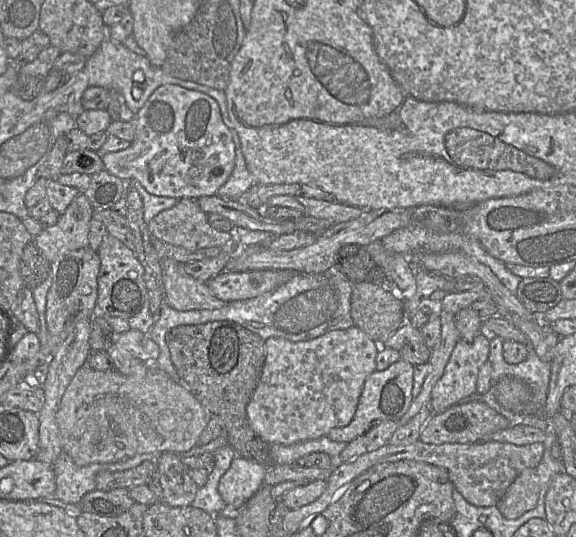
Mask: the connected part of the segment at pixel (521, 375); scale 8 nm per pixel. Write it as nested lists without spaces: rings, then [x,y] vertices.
[[[496,336],[490,340],[490,360],[493,368],[492,386],[503,377],[513,377],[526,383],[536,396],[540,408],[546,405],[551,378],[552,362],[542,360],[530,348],[528,357],[520,363],[508,363],[503,356],[504,339]]]

